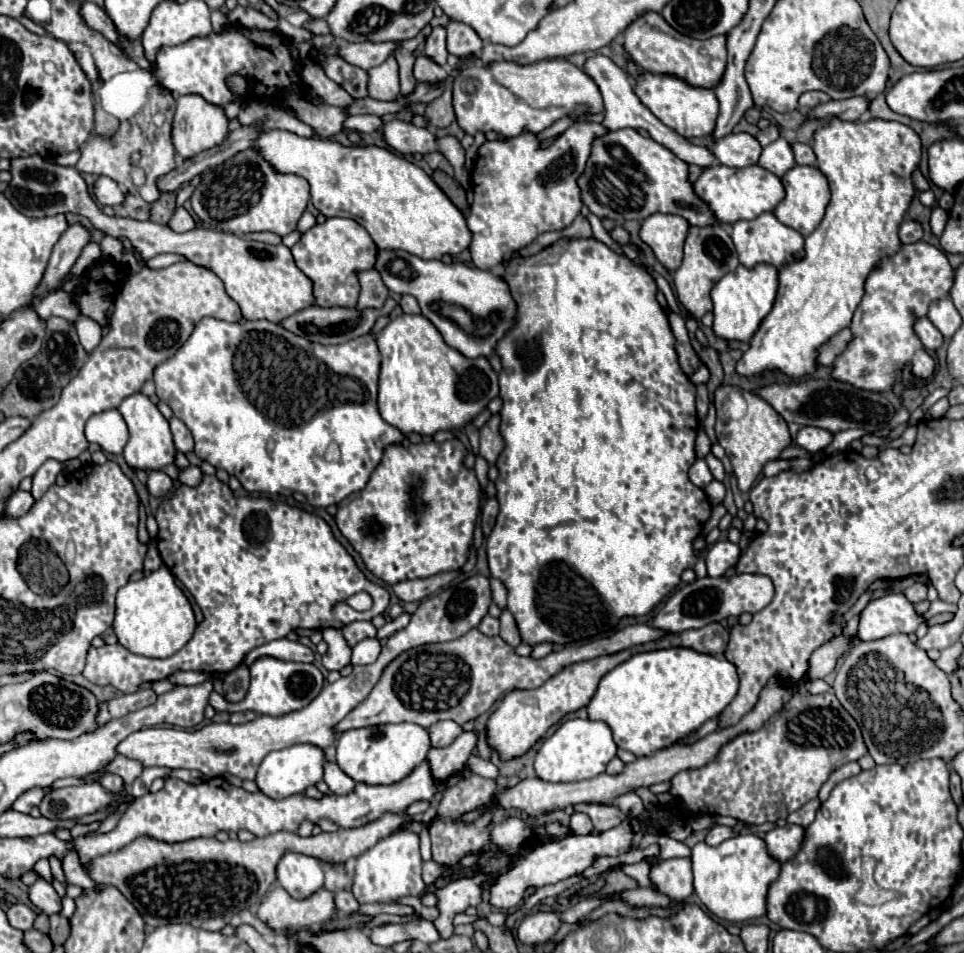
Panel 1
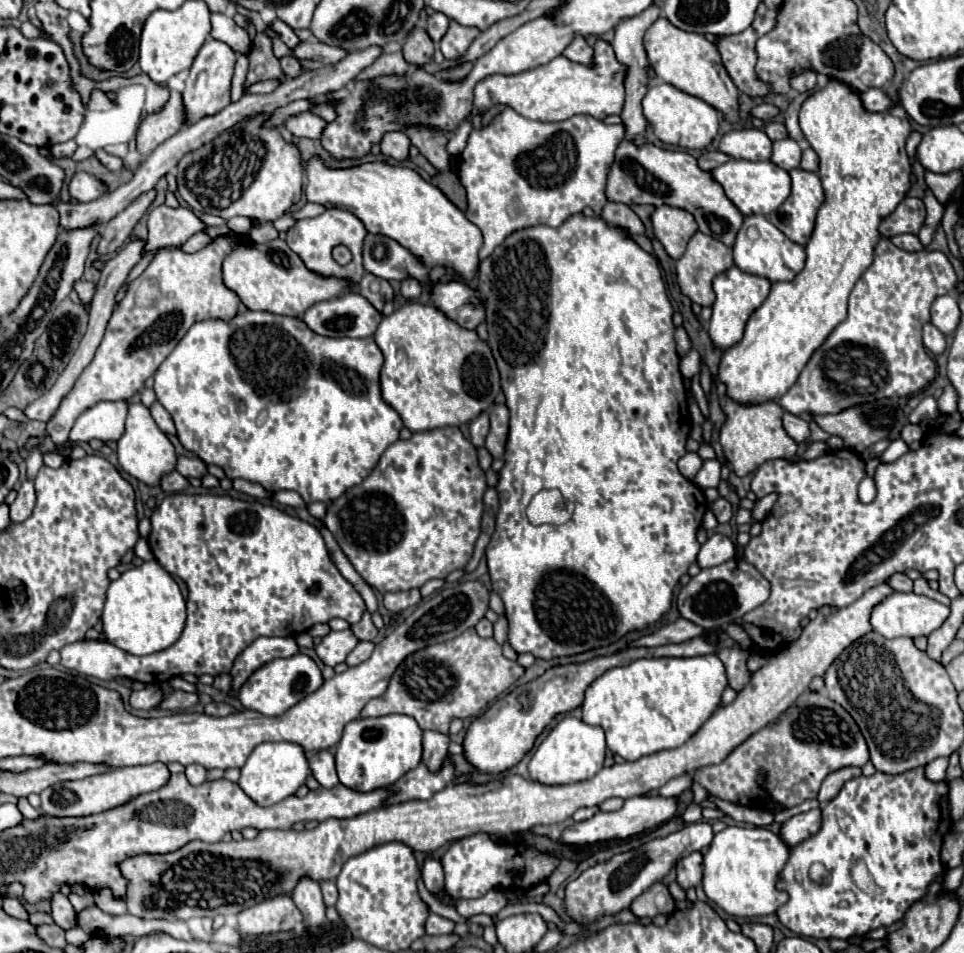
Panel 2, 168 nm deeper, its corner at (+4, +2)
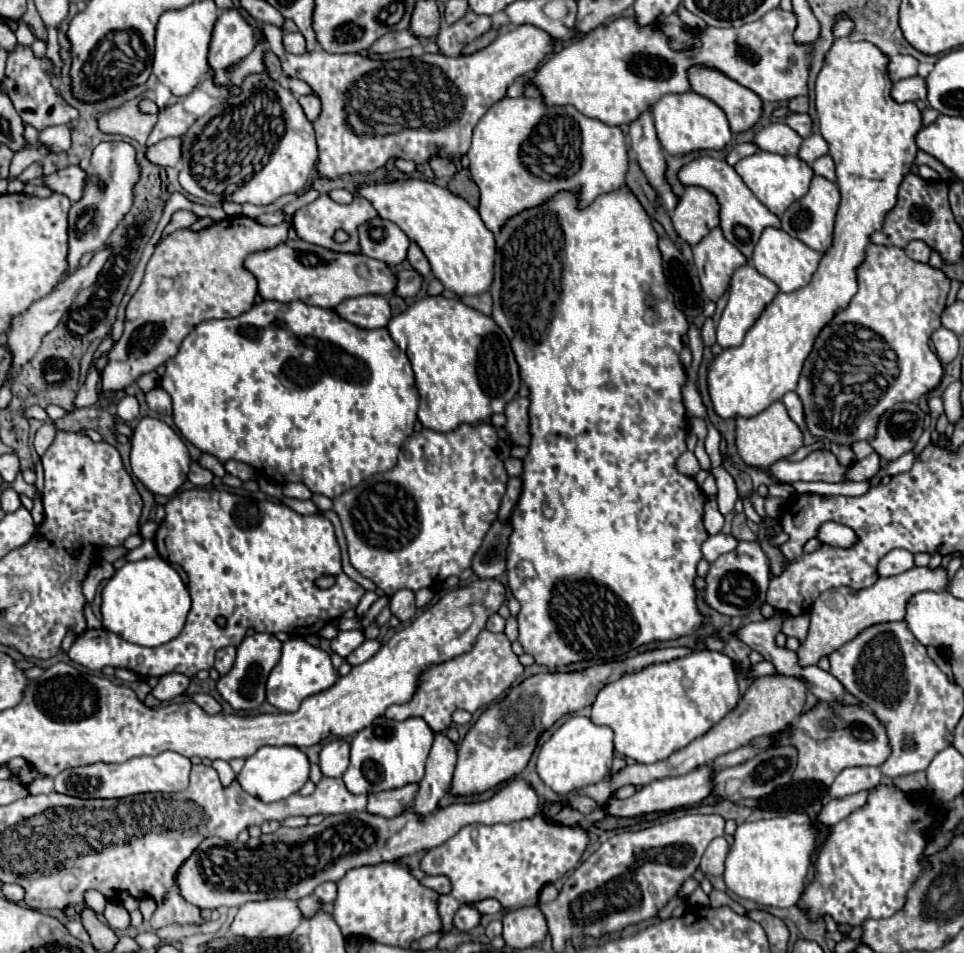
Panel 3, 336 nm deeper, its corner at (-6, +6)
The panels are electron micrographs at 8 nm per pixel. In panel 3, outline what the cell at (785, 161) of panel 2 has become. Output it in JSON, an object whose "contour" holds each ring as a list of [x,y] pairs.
{"contour":[[[811,134],[803,140],[803,146],[799,150],[799,158],[805,160],[807,164],[813,164],[817,158],[825,156],[829,152],[829,144],[821,134]]]}

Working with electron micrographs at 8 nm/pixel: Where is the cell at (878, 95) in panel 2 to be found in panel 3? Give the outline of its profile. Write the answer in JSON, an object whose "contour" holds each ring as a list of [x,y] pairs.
{"contour":[[[913,76],[913,78],[903,78],[893,84],[893,98],[897,102],[917,102],[917,100],[927,100],[927,84],[925,78]]]}

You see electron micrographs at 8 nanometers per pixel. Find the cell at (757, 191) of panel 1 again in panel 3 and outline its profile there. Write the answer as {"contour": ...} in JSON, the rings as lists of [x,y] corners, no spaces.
{"contour":[[[757,152],[753,156],[747,156],[735,164],[737,174],[747,184],[747,188],[777,216],[781,216],[795,200],[803,198],[809,190],[813,170],[807,162],[803,162],[797,156],[781,156],[773,152]]]}

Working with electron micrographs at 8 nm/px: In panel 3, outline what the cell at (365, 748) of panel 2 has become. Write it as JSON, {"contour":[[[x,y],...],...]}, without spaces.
{"contour":[[[385,716],[377,718],[371,726],[353,736],[351,762],[343,774],[347,790],[351,794],[373,794],[403,788],[407,784],[419,784],[425,774],[425,762],[433,738],[435,734],[423,718],[407,718],[407,722],[395,722]]]}

